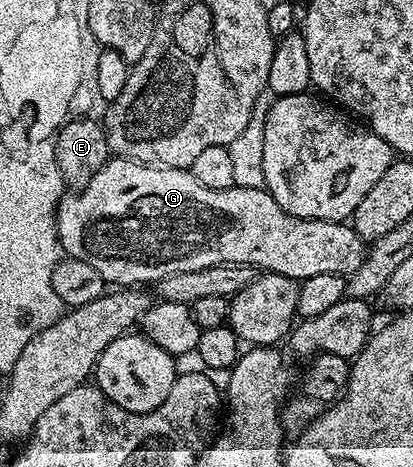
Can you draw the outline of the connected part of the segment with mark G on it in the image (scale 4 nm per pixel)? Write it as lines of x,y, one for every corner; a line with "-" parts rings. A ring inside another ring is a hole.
119,157
109,158
104,167
98,169
98,173
94,173
94,177
90,177
86,186
79,188
75,193
65,194
61,198
56,207
56,228
58,229
61,248
71,258
86,261
86,265
91,265
93,269
98,269
98,273
102,273
105,284
115,285
120,289
132,289
137,285
148,285
144,283
155,285
170,273
194,273
194,269
210,269
210,265
230,265
231,263
250,265
255,267
257,272
285,275
297,281
318,277
318,273
334,273
347,277
355,273
358,265
362,265
366,254
366,240
358,237
356,230
347,222
335,223
334,221
294,217
290,213
286,213
286,209
282,209
282,205
278,205
278,201
274,201
272,194
263,186
243,187
243,185
237,185
230,189
206,189
206,185
198,185
198,181
194,181
191,170
182,167
150,167
147,163
135,163
129,159

